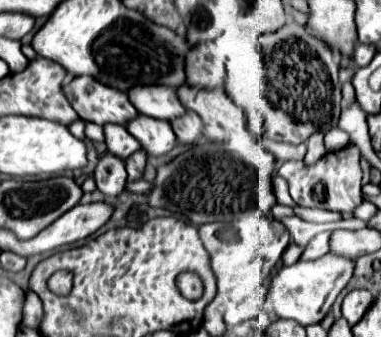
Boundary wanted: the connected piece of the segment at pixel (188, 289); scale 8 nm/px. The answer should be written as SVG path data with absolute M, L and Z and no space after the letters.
M183 273L177 279L179 291L187 297L187 299L199 299L203 294L203 284L201 279L195 273Z

